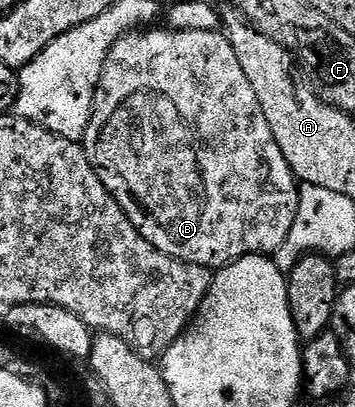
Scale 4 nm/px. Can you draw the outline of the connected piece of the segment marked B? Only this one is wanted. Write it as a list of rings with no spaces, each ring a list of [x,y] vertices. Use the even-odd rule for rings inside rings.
[[[152,26],[147,30],[128,32],[114,44],[106,58],[106,66],[102,70],[100,85],[96,88],[96,107],[83,138],[84,153],[94,166],[98,178],[106,186],[106,190],[122,206],[122,210],[130,218],[130,222],[162,254],[181,260],[187,264],[197,264],[200,268],[219,270],[247,256],[268,256],[276,253],[286,242],[286,234],[290,234],[290,226],[294,226],[294,214],[298,214],[298,194],[300,189],[296,175],[290,170],[286,158],[282,158],[282,150],[278,150],[278,142],[274,142],[274,134],[270,134],[270,126],[266,122],[266,114],[262,114],[262,106],[258,106],[258,98],[254,95],[254,86],[250,86],[250,78],[246,78],[238,57],[234,54],[234,46],[230,46],[228,37],[223,31],[203,32],[200,28],[188,28],[185,32],[171,32],[168,28]]]

